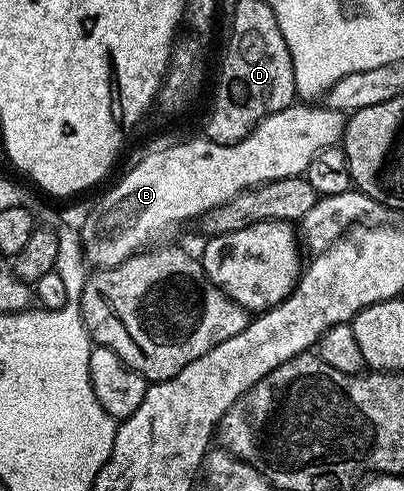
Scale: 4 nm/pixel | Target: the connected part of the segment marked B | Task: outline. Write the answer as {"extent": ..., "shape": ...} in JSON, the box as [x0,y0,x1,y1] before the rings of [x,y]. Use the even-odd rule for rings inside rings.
{"extent":[79,105,347,269],"shape":[[[294,105],[283,109],[279,113],[271,113],[266,117],[259,126],[251,133],[247,133],[247,137],[243,137],[237,143],[212,143],[211,140],[204,137],[197,137],[197,139],[185,139],[182,143],[173,143],[170,147],[157,147],[154,151],[149,151],[93,208],[89,211],[89,216],[85,219],[85,224],[80,224],[79,230],[82,241],[82,249],[85,252],[85,260],[88,266],[93,269],[104,269],[106,267],[114,267],[119,265],[123,261],[127,261],[133,255],[138,255],[141,251],[148,251],[156,248],[158,245],[164,244],[181,226],[184,225],[188,219],[194,219],[194,221],[200,220],[211,209],[216,207],[222,207],[224,203],[230,203],[237,195],[243,191],[252,191],[255,187],[262,187],[265,183],[271,183],[273,181],[279,181],[280,179],[286,179],[287,177],[295,177],[296,175],[304,176],[307,165],[311,165],[311,157],[315,157],[315,153],[319,153],[323,149],[328,147],[336,147],[340,144],[341,136],[345,133],[345,120],[347,118],[346,112],[332,111],[331,108],[318,105]]]}

